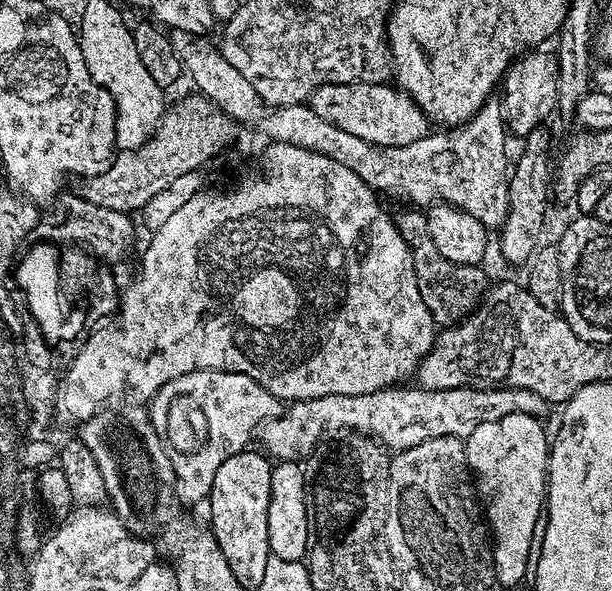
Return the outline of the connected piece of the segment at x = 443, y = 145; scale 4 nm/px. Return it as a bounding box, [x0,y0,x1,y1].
[168,29,510,230]

